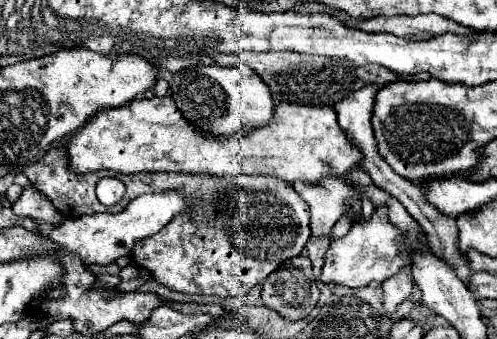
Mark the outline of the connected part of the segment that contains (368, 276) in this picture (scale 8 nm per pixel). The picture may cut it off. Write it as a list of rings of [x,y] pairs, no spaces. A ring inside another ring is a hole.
[[[378,208],[370,220],[356,222],[344,238],[334,240],[330,244],[330,248],[324,254],[320,280],[326,284],[342,284],[348,288],[362,288],[372,282],[382,284],[386,278],[394,276],[404,266],[412,264],[412,260],[408,260],[406,248],[398,246],[398,240],[402,240],[400,230],[388,222],[384,208]],[[400,250],[404,254],[398,254]]]

